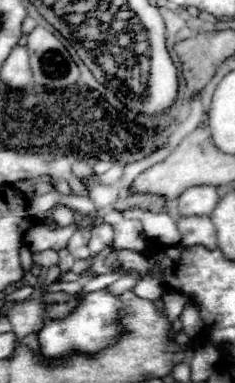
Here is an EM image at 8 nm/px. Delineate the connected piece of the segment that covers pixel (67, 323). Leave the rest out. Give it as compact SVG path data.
M94 291L86 293L80 301L80 305L74 309L74 315L68 315L62 321L50 321L40 331L40 347L42 355L48 359L56 359L66 355L66 351L100 351L102 347L114 343L118 339L118 325L116 325L116 313L118 313L118 297L106 293L106 291Z

